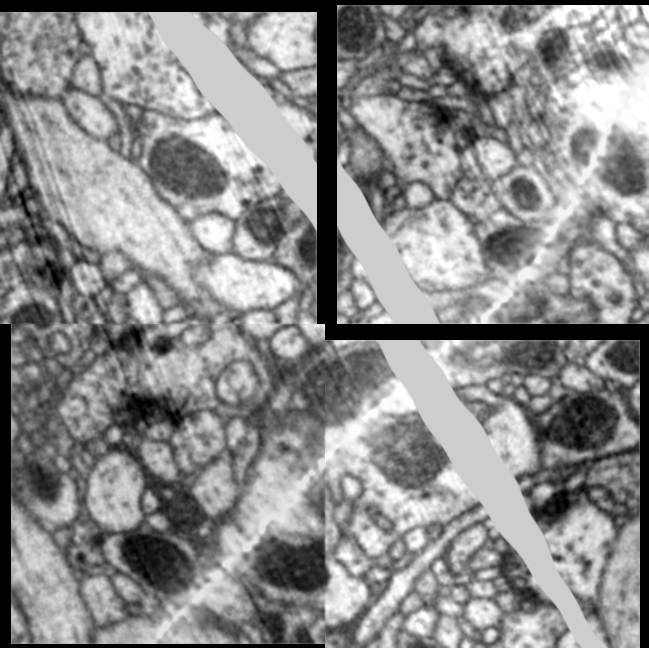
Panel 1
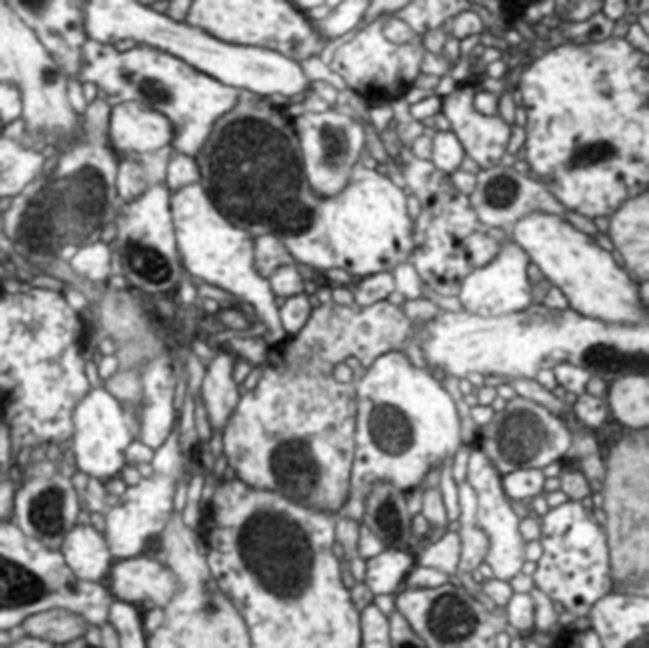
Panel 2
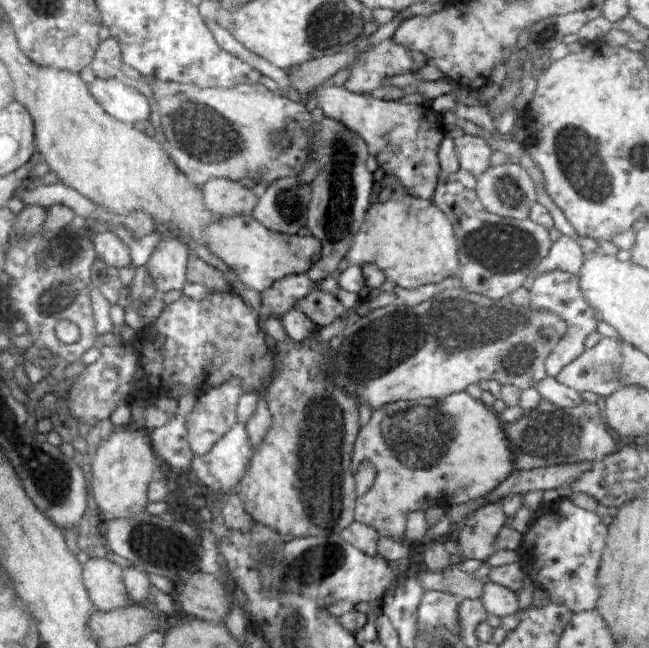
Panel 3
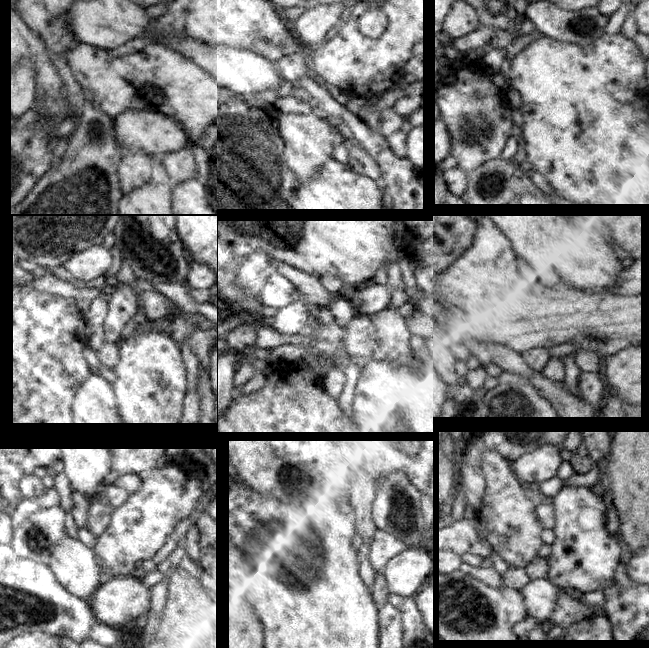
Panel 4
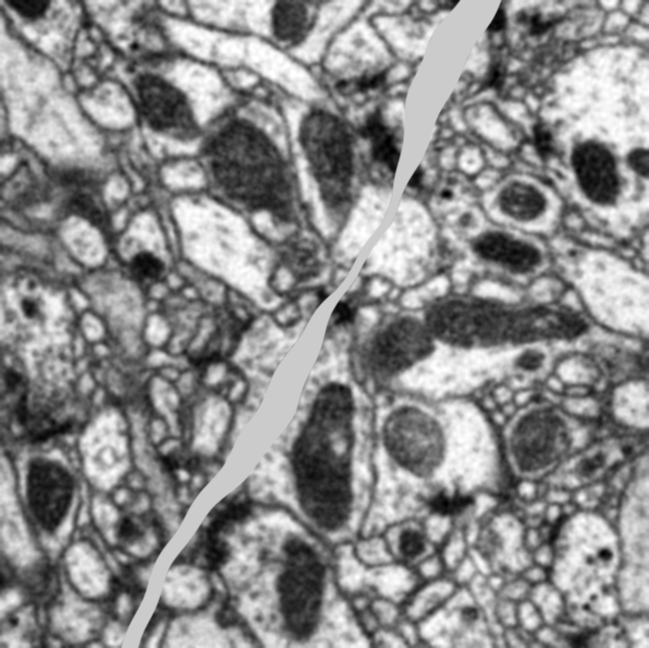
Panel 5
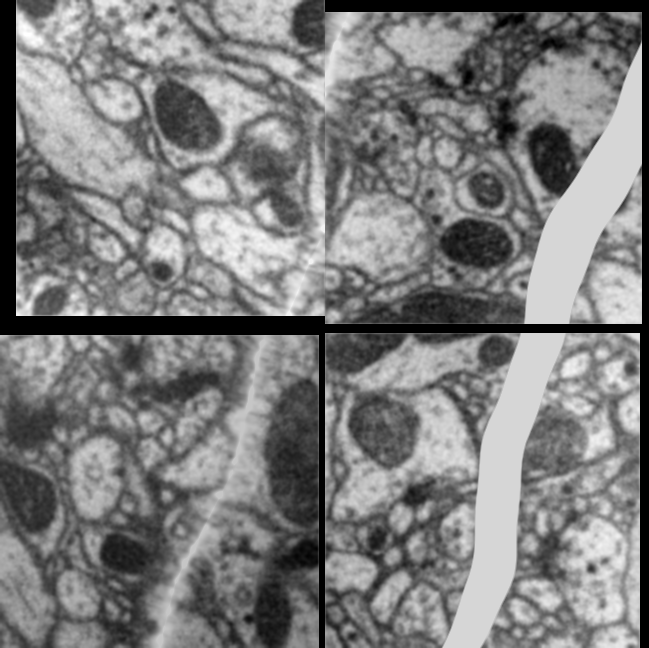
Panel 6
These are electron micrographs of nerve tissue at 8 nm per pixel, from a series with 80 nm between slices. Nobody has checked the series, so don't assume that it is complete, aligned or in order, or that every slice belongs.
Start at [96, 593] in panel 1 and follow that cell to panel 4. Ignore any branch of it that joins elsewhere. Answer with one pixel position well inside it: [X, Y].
[73, 564]

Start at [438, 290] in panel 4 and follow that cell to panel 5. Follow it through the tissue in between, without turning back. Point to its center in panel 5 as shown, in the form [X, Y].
[489, 291]

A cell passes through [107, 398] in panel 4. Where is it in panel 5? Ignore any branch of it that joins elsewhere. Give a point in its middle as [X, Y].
[105, 444]

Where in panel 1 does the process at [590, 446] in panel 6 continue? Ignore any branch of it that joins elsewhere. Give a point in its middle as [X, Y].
[580, 429]

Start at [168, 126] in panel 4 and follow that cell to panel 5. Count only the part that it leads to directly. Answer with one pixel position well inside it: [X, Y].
[108, 104]

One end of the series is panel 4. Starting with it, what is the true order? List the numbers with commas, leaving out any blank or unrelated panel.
4, 2, 5, 6, 3, 1

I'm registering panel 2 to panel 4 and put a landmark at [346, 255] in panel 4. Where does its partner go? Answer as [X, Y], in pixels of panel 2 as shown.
[350, 244]

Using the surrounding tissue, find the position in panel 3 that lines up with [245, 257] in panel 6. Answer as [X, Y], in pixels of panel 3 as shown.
[246, 262]

